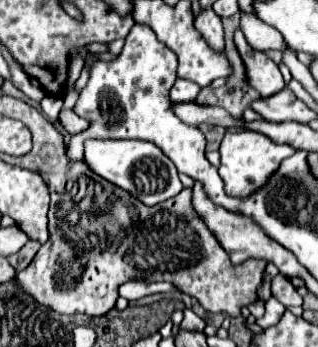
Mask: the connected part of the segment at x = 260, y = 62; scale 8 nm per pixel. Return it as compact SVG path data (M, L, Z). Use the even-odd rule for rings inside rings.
M241 28L235 30L235 46L247 66L247 76L249 76L249 84L261 94L261 96L271 96L273 92L279 92L281 88L285 88L285 82L283 82L283 76L277 68L277 64L267 58L263 52L257 52L253 50Z

